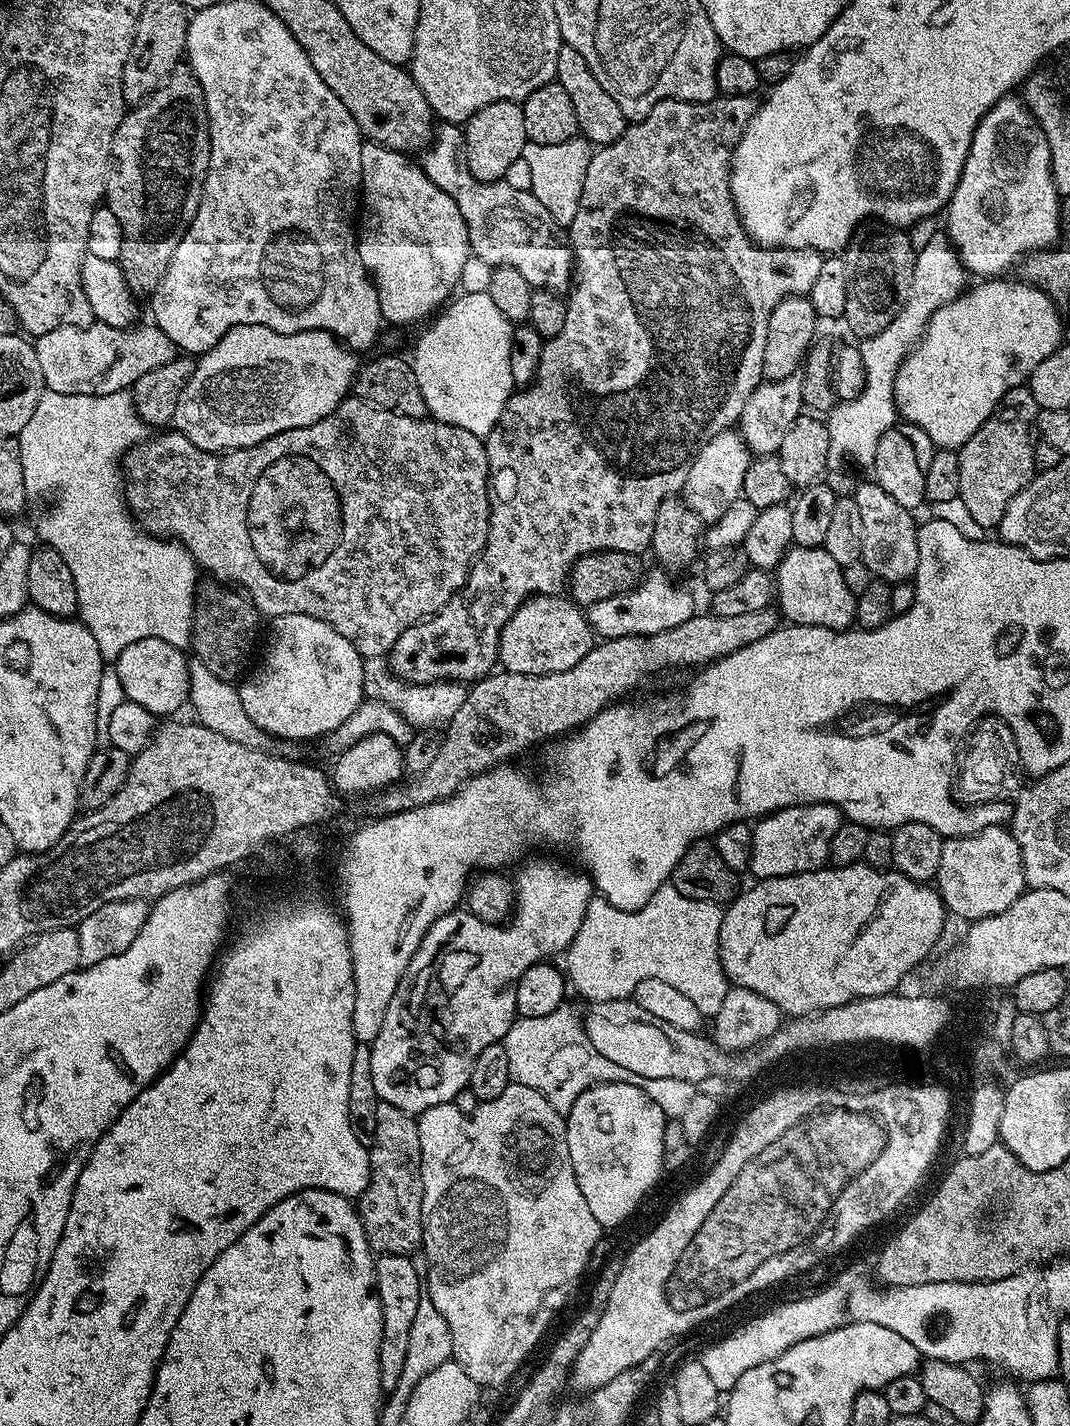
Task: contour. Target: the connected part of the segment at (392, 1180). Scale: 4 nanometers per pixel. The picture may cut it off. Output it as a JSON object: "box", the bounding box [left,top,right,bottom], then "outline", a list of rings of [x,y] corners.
{"box":[358,1102,424,1256],"outline":[[[383,1102],[376,1106],[376,1129],[368,1157],[370,1158],[370,1182],[366,1190],[358,1198],[358,1211],[364,1233],[373,1253],[389,1256],[398,1254],[407,1256],[415,1253],[421,1247],[424,1238],[424,1223],[422,1222],[422,1150],[420,1149],[420,1135],[416,1125],[417,1117],[411,1112],[398,1110],[398,1106],[390,1106]]]}

